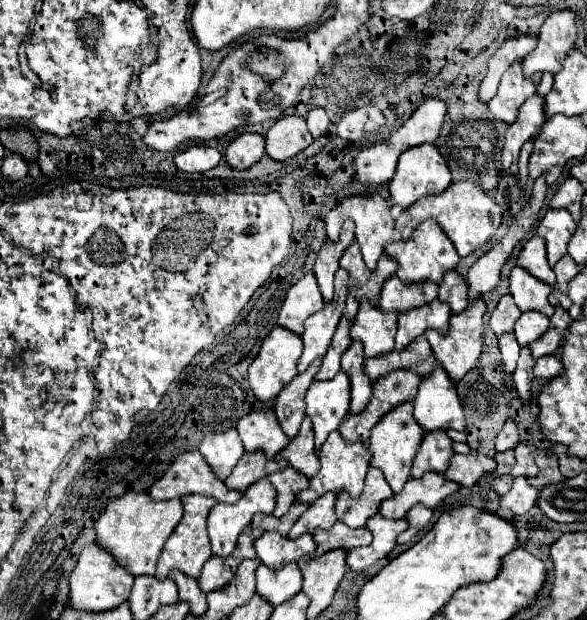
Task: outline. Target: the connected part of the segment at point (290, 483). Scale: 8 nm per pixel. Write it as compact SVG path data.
M284 467L282 471L270 473L268 479L278 491L278 501L276 501L276 509L274 509L276 517L286 515L290 505L296 501L298 493L302 489L308 489L308 485L310 485L310 479L306 475L300 475L300 471L296 471L294 467Z

